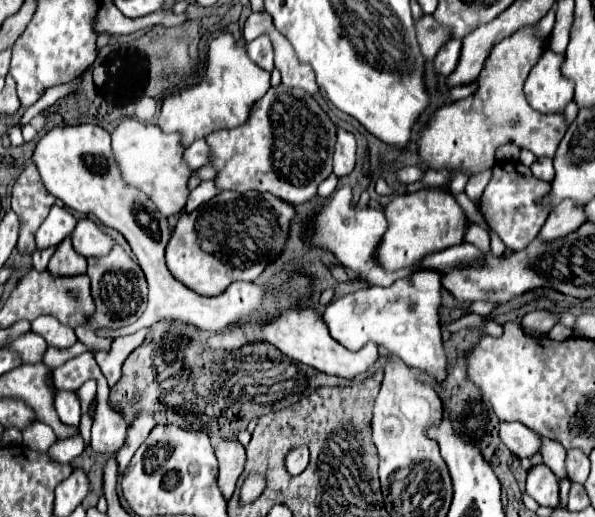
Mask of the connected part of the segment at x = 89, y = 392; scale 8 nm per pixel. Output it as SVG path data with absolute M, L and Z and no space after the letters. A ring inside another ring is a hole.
M94 379L85 382L76 392L81 402L81 415L87 412L96 397L97 383Z

